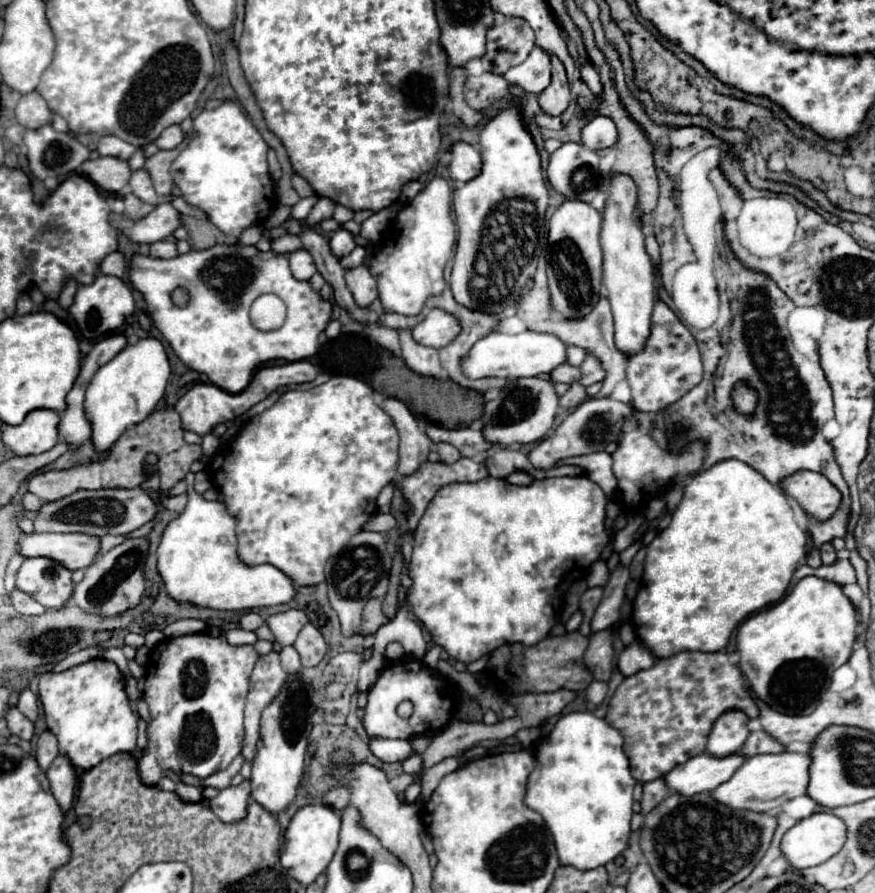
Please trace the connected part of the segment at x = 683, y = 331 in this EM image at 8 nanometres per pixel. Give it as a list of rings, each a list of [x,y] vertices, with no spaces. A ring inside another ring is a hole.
[[[655,286],[655,306],[651,314],[651,334],[639,354],[631,354],[627,362],[627,382],[631,388],[631,406],[639,412],[657,414],[667,404],[677,402],[693,386],[701,382],[703,366],[697,350],[697,342],[687,330],[687,326],[675,316],[675,312],[665,306],[657,294]]]

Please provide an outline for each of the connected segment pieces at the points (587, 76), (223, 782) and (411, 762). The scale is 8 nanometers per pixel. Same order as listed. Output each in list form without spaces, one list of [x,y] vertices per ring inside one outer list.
[[[583,64],[581,66],[581,78],[591,88],[591,92],[595,96],[599,96],[599,90],[603,90],[603,84],[599,82],[599,72],[591,64]]]
[[[239,754],[231,764],[229,764],[229,768],[225,768],[225,770],[219,770],[219,772],[215,772],[215,774],[211,774],[211,776],[207,776],[205,780],[203,780],[203,786],[215,786],[215,788],[227,788],[229,784],[231,784],[231,778],[241,770],[241,764],[245,762],[245,758]]]
[[[417,754],[417,756],[411,756],[403,762],[403,770],[405,774],[411,774],[411,776],[421,776],[425,772],[425,766],[423,766],[423,758]]]

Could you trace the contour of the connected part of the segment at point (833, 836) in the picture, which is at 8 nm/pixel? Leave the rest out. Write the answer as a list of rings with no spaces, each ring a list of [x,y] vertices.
[[[817,812],[809,818],[803,818],[791,830],[787,830],[787,834],[781,840],[781,852],[791,862],[791,866],[803,870],[803,868],[811,868],[827,862],[831,856],[835,856],[843,848],[843,842],[847,842],[845,822],[835,814]]]

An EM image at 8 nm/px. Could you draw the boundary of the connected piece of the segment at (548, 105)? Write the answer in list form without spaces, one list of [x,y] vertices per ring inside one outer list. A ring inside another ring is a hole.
[[[553,56],[551,64],[553,64],[553,80],[541,92],[539,104],[541,104],[541,108],[547,114],[557,116],[557,114],[565,112],[565,108],[569,106],[569,102],[571,102],[571,88],[569,88],[569,82],[567,82],[567,74],[565,74],[563,62]]]

